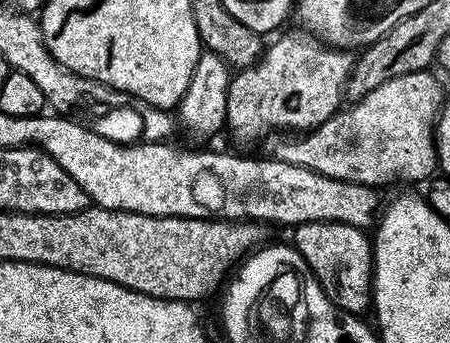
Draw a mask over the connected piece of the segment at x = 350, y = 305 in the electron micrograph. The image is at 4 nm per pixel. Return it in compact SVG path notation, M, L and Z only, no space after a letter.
M304 222L292 234L293 249L301 253L325 295L340 310L364 315L373 300L373 243L370 235L362 227L342 222Z

